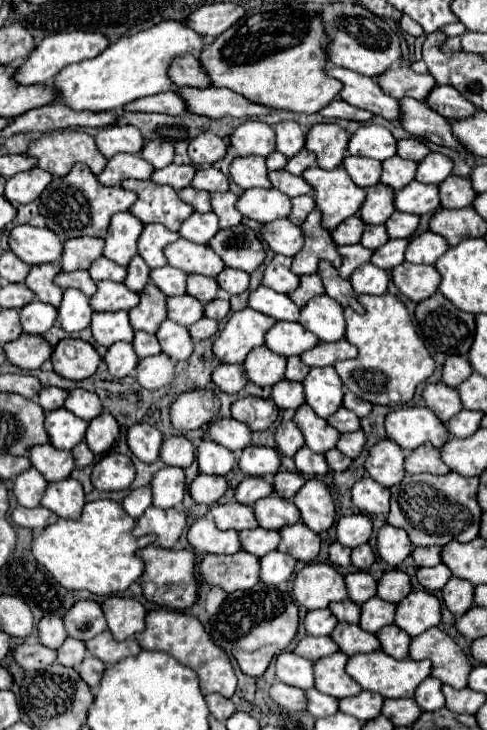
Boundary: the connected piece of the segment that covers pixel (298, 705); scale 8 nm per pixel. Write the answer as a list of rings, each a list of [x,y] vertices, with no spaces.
[[[273,683],[271,685],[271,691],[269,691],[271,699],[287,709],[287,711],[303,711],[305,705],[307,705],[307,699],[305,699],[305,691],[297,689],[297,687],[289,687],[285,683]]]

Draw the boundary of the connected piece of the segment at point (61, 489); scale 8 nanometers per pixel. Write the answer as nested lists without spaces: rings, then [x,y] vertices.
[[[71,477],[49,483],[47,491],[41,499],[41,505],[51,509],[55,515],[59,515],[63,519],[79,519],[81,509],[85,505],[83,485]]]

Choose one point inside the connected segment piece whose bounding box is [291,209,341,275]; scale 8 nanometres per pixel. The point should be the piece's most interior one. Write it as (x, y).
(318, 245)

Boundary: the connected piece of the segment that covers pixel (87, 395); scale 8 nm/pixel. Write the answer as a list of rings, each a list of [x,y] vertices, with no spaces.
[[[71,389],[65,399],[65,407],[83,421],[91,421],[101,413],[101,401],[95,393],[85,389]]]

